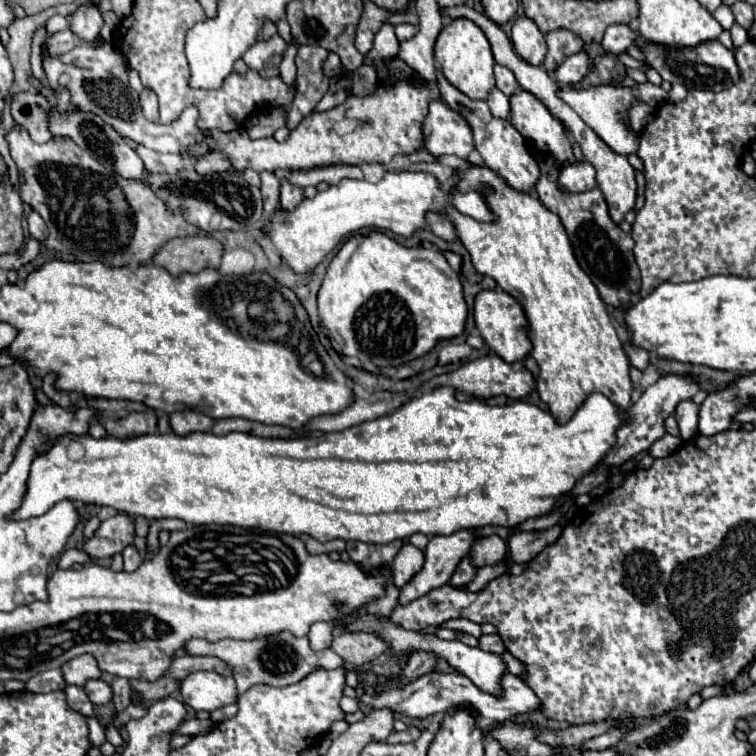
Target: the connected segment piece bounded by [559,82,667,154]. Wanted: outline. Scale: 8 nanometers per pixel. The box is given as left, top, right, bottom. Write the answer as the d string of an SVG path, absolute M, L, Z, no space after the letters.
M651 82L639 84L637 88L617 88L617 86L611 86L611 84L601 84L599 88L587 88L587 90L581 90L581 88L575 88L575 86L565 86L559 92L559 98L563 102L567 102L579 114L579 118L587 126L591 126L609 144L611 150L615 150L617 154L635 154L637 146L639 146L639 138L633 130L627 128L627 122L625 122L633 100L641 98L643 102L649 102L651 106L657 106L659 102L665 102L667 92L663 88L651 84Z

